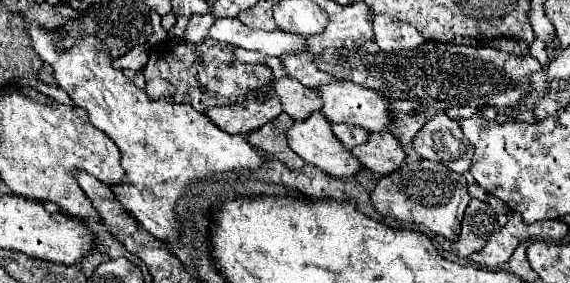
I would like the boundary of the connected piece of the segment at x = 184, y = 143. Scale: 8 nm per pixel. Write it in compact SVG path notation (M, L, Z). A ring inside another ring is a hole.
M38 22L24 24L32 48L52 66L56 84L66 90L70 100L88 112L90 122L106 132L120 148L126 182L110 184L114 200L158 240L174 242L178 238L174 206L192 180L208 180L222 170L254 170L264 162L262 152L250 146L244 136L220 130L190 104L148 98L146 90L136 88L122 70L112 66L108 48L104 48L96 36L86 36L72 48L56 50L56 42L62 40L58 30L48 30Z

